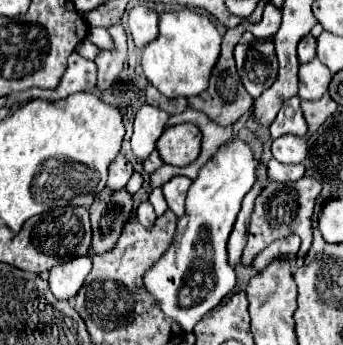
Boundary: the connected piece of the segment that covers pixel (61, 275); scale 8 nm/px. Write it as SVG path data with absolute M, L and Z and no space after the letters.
M81 256L71 262L63 262L51 268L49 272L49 286L55 298L71 300L75 298L77 290L83 286L87 274L91 272L91 258Z

